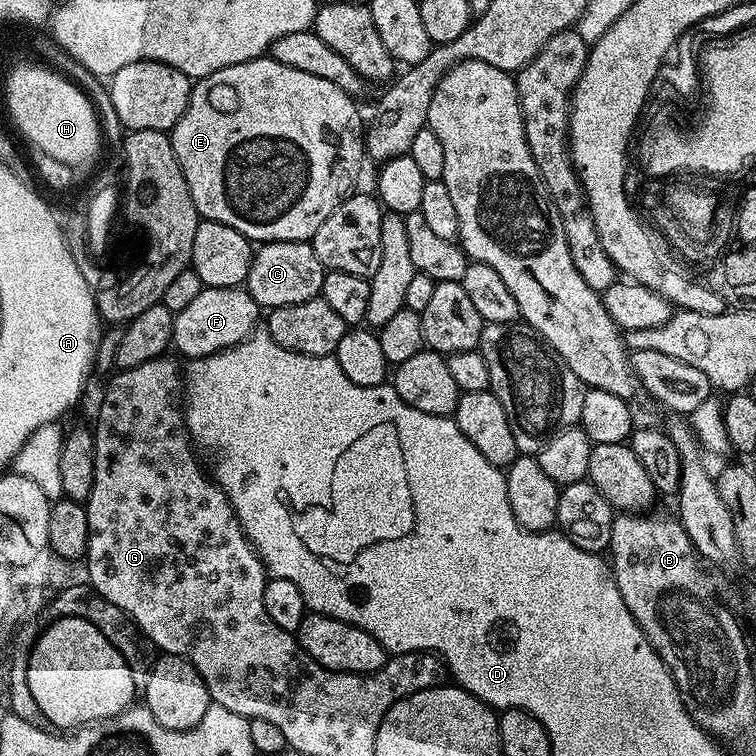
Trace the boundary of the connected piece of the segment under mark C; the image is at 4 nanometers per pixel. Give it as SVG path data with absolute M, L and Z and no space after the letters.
M269 240L255 249L246 287L261 309L294 306L298 302L314 300L320 296L325 271L311 243L303 240Z

